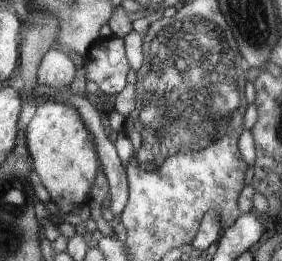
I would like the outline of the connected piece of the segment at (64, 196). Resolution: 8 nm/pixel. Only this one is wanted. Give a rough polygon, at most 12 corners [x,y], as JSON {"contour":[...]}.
{"contour":[[76,107],[32,109],[33,169],[63,215],[88,201],[97,147]]}

